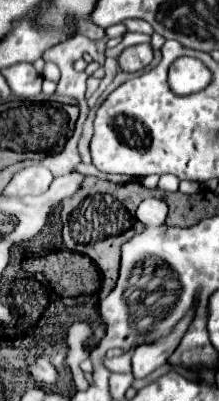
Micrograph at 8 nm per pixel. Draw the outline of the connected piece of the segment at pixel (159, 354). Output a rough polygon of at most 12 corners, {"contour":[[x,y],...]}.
{"contour":[[187,315],[175,331],[133,351],[133,377],[143,379],[167,363],[191,323]]}

